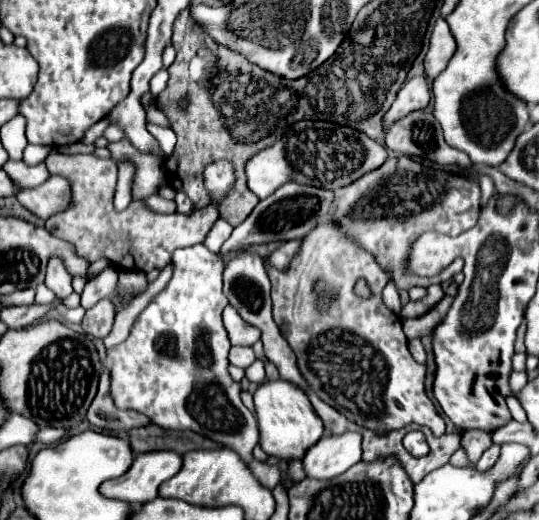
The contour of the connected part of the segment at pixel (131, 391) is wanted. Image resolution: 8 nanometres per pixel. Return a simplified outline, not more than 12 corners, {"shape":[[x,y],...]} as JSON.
{"shape":[[224,261],[174,275],[106,349],[110,397],[154,425],[252,455],[254,413],[228,373]]}

